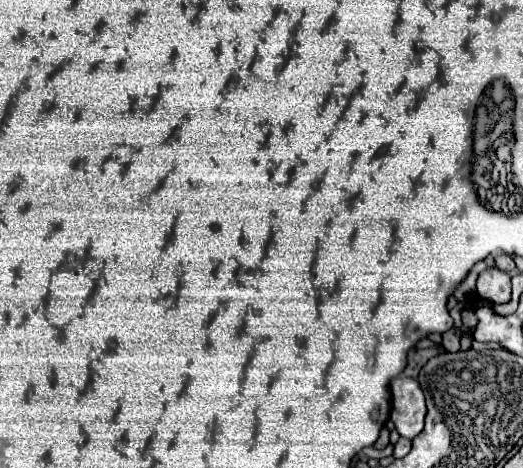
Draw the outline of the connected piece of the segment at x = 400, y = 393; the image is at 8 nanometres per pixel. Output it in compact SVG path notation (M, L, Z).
M397 376L391 380L391 420L403 438L413 440L423 430L423 420L427 414L425 394L417 380L407 376Z

